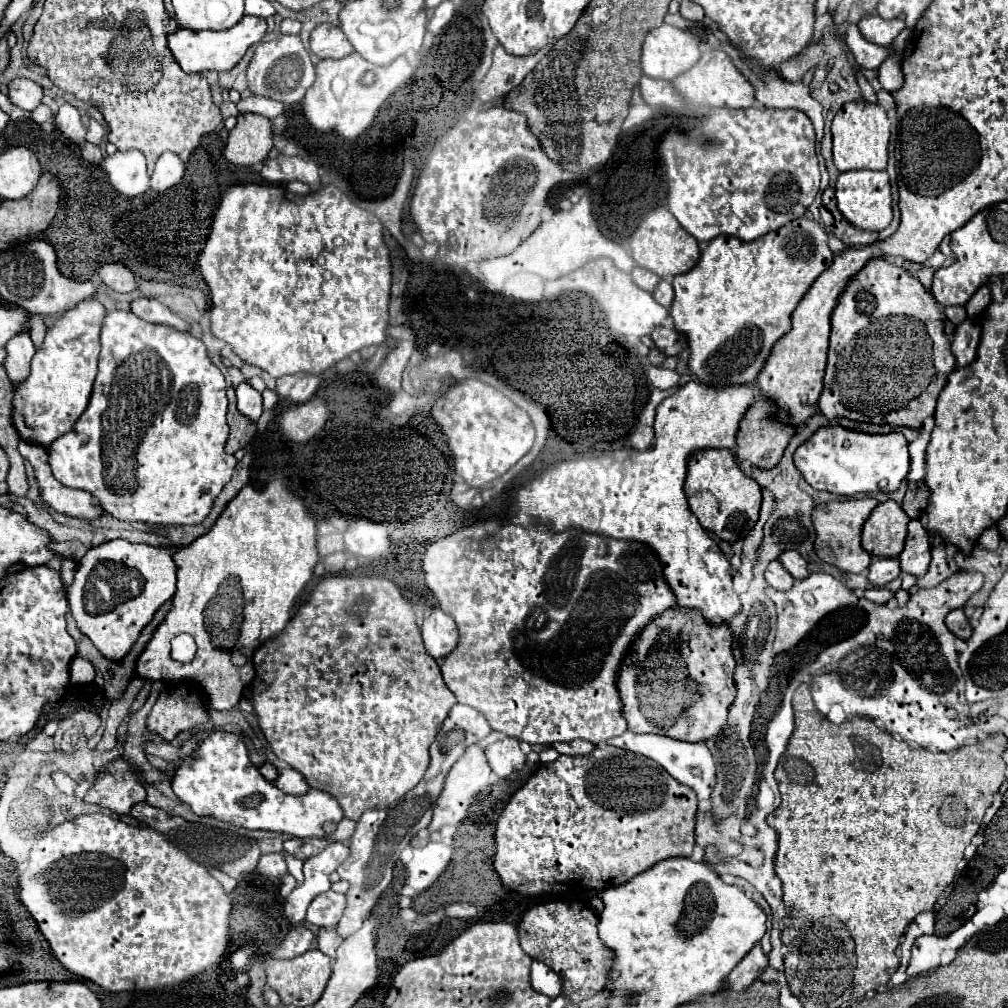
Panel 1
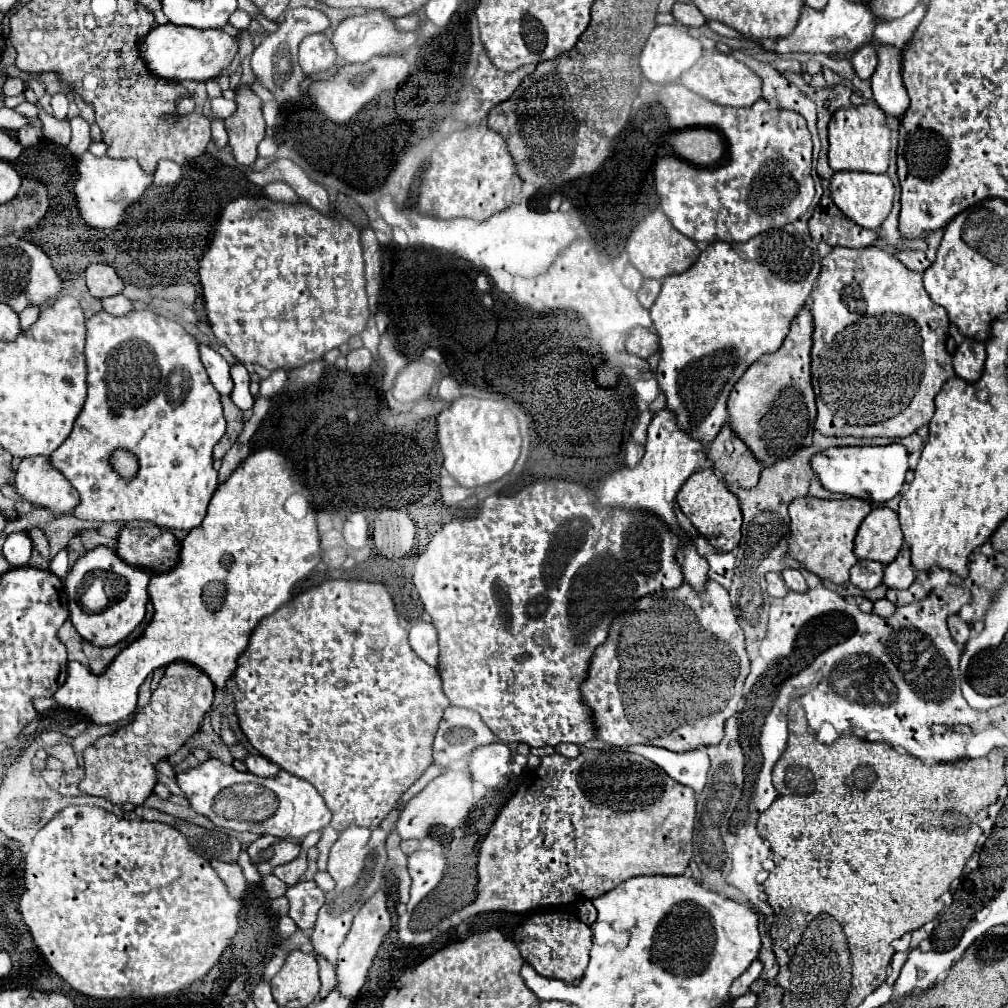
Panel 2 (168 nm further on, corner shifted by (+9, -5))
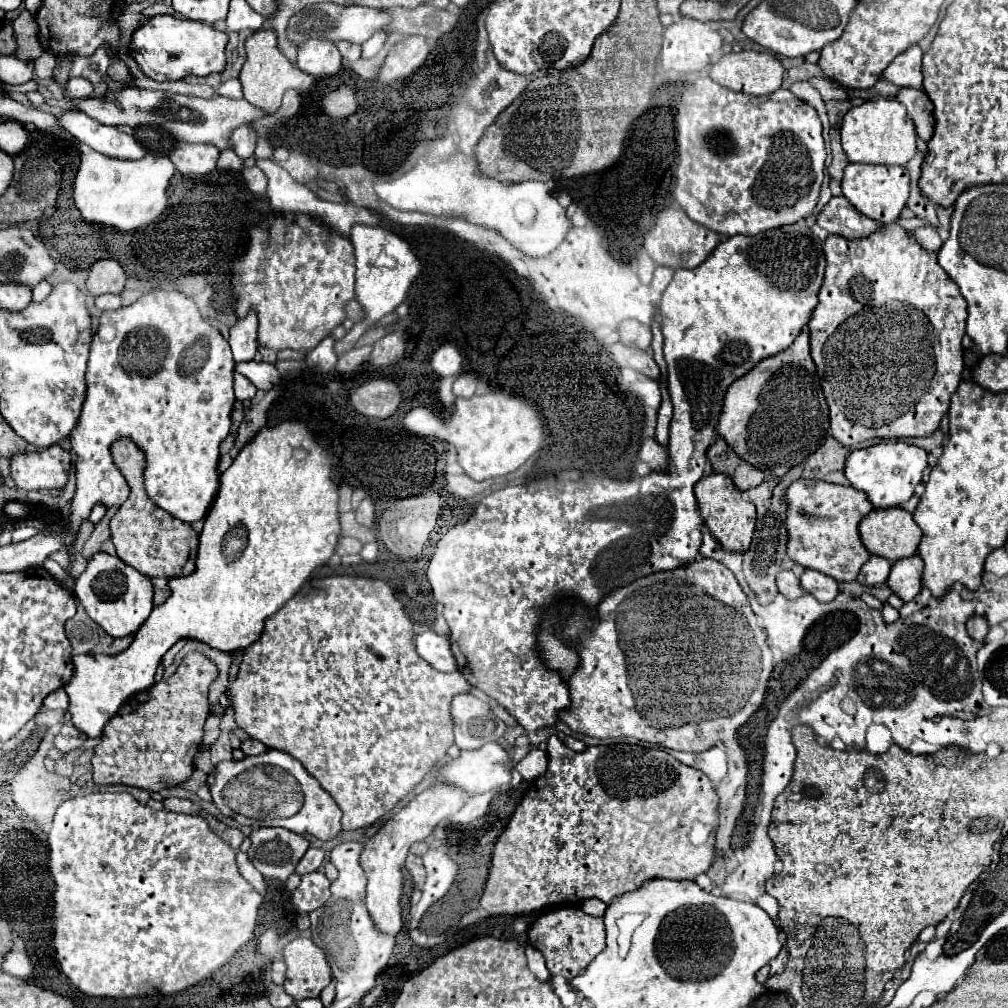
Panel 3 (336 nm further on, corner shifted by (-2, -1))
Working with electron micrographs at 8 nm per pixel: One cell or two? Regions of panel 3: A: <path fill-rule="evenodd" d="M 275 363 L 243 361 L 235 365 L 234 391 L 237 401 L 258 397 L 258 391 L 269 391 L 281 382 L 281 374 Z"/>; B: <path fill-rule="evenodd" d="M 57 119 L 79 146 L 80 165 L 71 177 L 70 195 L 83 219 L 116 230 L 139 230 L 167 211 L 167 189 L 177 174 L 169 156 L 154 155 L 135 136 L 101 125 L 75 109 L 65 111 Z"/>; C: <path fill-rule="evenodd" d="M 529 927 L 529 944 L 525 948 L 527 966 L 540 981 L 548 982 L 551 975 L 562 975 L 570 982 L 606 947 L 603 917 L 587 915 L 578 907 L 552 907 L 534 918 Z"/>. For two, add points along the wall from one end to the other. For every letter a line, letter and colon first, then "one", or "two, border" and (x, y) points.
A: two, border (235, 372), (242, 374), (258, 390)
B: two, border (78, 144), (85, 143), (107, 156), (123, 159), (142, 158), (148, 151)
C: two, border (528, 944), (542, 956), (545, 966), (551, 974)

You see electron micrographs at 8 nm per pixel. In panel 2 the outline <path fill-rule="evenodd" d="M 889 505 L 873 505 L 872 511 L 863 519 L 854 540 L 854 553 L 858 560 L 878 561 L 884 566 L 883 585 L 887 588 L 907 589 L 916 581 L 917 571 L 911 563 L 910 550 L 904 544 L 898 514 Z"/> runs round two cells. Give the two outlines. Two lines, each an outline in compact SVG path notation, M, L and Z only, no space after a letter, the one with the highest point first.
M873 505L863 519L854 540L858 560L878 561L883 566L897 558L904 546L898 514L889 505Z
M904 544L899 550L897 558L884 566L883 585L887 588L907 589L916 581L917 571L911 563L910 550Z

